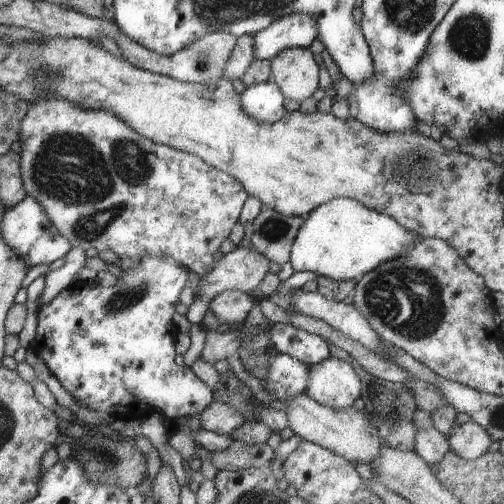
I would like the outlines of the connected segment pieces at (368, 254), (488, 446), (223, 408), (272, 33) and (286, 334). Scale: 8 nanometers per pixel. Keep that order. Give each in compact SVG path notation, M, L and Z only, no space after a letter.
M336 197L309 212L304 226L300 228L293 240L289 261L295 272L308 271L317 274L318 277L324 276L332 280L360 282L360 278L364 274L376 270L382 262L406 256L408 248L416 242L416 238L418 235L412 230L406 230L404 226L400 226L391 216L366 208L357 200Z
M470 421L452 426L446 440L456 456L468 461L475 460L496 447L490 434L482 426Z
M212 400L200 414L200 428L217 434L232 434L245 422L246 418L238 410L216 400Z
M298 12L276 18L270 26L253 34L254 58L272 60L288 48L309 48L318 36L314 16Z
M274 323L269 328L268 334L273 348L308 366L324 362L331 357L328 343L323 338L298 330L294 326Z

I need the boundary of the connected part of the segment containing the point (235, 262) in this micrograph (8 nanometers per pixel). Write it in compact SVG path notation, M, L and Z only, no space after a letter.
M243 244L234 248L231 252L224 254L222 258L214 262L214 268L206 274L206 276L200 276L199 289L194 290L193 303L188 306L188 312L186 318L191 324L200 325L203 321L204 314L208 308L209 302L217 294L224 292L225 290L240 290L240 292L247 292L256 294L259 285L266 278L268 271L269 260L266 256L258 254L248 244Z

